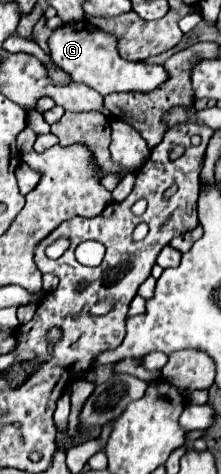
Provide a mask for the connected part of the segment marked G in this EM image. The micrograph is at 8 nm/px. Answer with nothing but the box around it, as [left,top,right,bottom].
[48,20,166,96]

